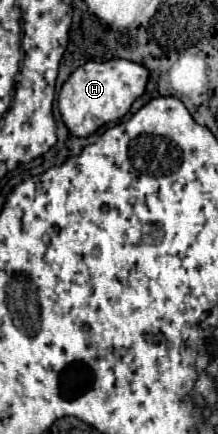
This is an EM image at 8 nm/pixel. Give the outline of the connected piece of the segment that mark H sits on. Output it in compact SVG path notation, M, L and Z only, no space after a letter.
M108 60L108 62L86 62L76 68L64 82L58 96L58 110L62 122L72 136L90 136L100 126L120 120L132 102L142 96L148 82L148 70L130 60Z

